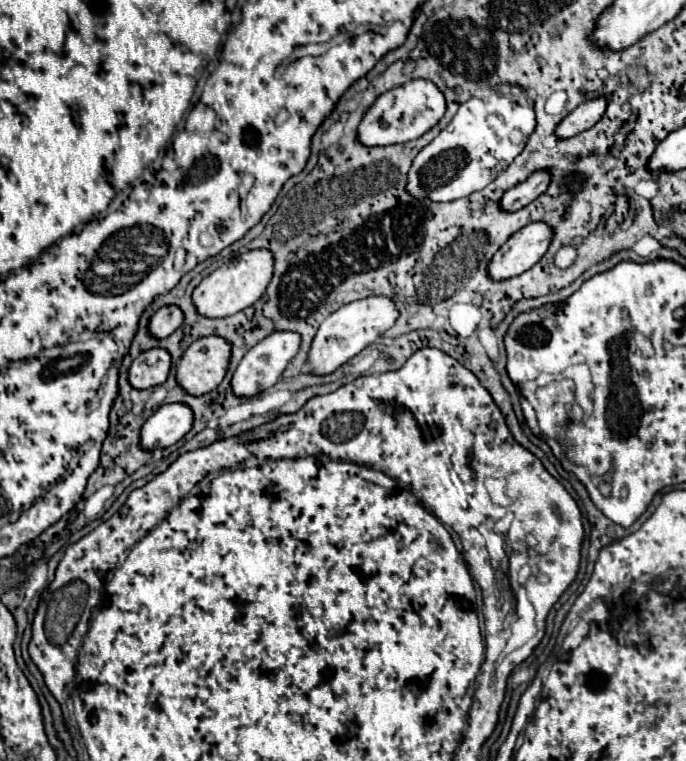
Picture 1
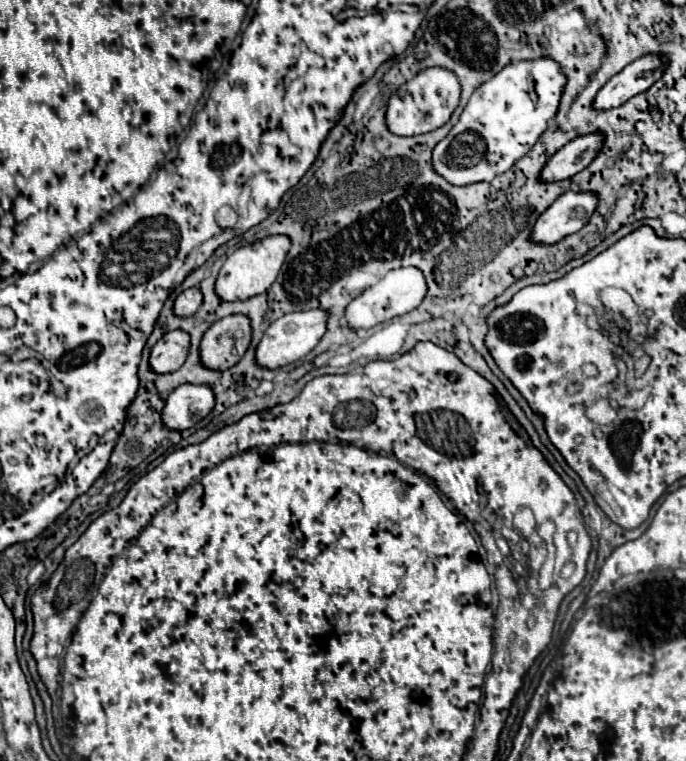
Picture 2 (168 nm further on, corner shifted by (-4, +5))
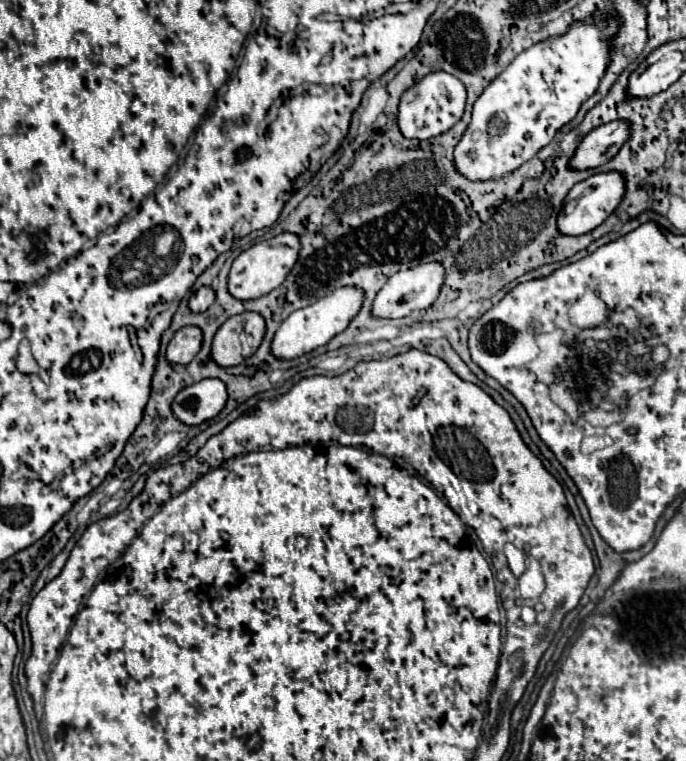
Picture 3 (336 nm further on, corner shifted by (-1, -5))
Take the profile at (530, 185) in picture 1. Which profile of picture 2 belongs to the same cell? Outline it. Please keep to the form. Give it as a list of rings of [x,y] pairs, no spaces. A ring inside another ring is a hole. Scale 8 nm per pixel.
[[[588,133],[576,137],[574,141],[566,143],[556,155],[550,157],[546,167],[542,169],[542,181],[562,181],[570,179],[578,171],[582,171],[602,149],[602,133]]]

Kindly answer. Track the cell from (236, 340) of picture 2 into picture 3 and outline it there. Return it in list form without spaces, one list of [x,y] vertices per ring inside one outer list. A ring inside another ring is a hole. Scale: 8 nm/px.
[[[241,313],[227,319],[213,337],[211,359],[219,367],[235,367],[245,361],[245,351],[257,351],[263,339],[263,317]]]

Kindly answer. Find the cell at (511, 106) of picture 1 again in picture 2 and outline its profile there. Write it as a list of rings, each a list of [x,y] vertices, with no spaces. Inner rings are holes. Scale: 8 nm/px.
[[[552,57],[506,65],[472,93],[460,121],[448,137],[434,147],[434,169],[454,185],[492,181],[496,175],[506,173],[546,131],[548,121],[558,111],[566,81],[560,63]]]

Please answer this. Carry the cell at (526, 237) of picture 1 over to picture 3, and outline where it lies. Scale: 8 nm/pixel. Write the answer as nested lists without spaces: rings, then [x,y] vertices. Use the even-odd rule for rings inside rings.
[[[615,173],[591,175],[589,179],[577,183],[567,193],[563,209],[561,209],[559,217],[557,217],[557,229],[563,235],[573,235],[573,237],[593,231],[595,227],[599,227],[617,209],[623,193],[625,193],[625,187],[623,187],[623,177],[621,175],[615,175]]]

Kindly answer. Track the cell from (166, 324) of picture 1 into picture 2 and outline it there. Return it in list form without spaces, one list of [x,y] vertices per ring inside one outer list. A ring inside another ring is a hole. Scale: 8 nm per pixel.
[[[192,287],[178,295],[178,299],[174,301],[174,313],[178,317],[190,317],[196,313],[200,305],[202,305],[202,291],[198,287]]]

